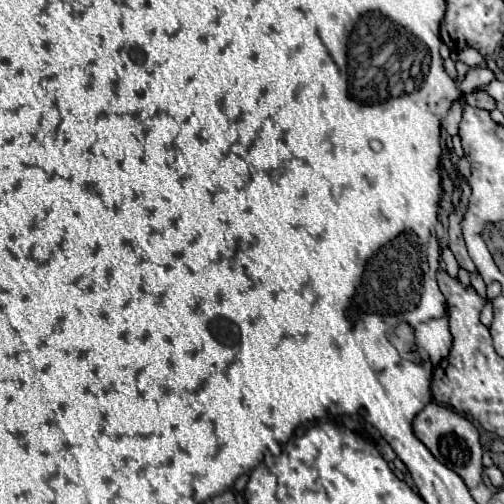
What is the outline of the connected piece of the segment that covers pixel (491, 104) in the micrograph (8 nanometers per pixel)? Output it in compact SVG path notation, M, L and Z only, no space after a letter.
M471 92L465 94L465 102L475 106L475 108L485 108L485 110L493 110L495 108L495 100L491 100L485 92Z

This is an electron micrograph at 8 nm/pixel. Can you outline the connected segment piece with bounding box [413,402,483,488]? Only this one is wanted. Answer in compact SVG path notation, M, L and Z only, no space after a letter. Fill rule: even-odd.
M431 402L415 416L413 432L431 450L431 454L439 462L443 462L445 466L455 470L469 488L475 488L479 484L481 474L483 474L483 464L481 464L483 450L481 450L481 442L479 442L479 432L477 432L477 428L467 418L459 416L451 408L445 408L441 404ZM445 440L453 440L453 442L449 442L453 446L447 446Z

